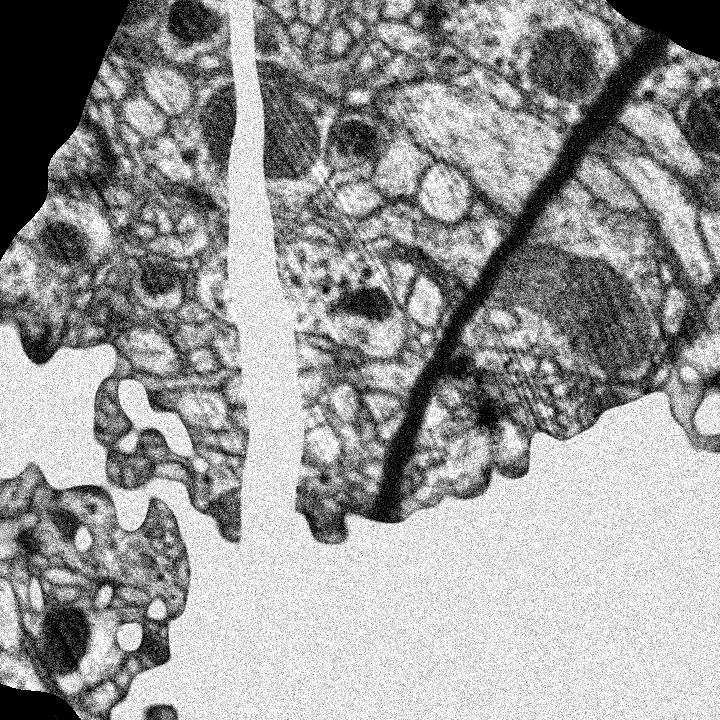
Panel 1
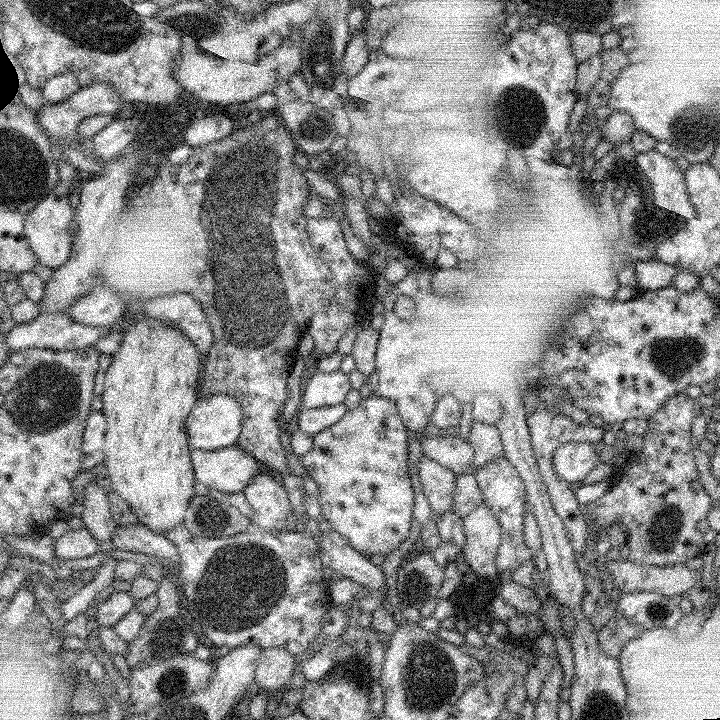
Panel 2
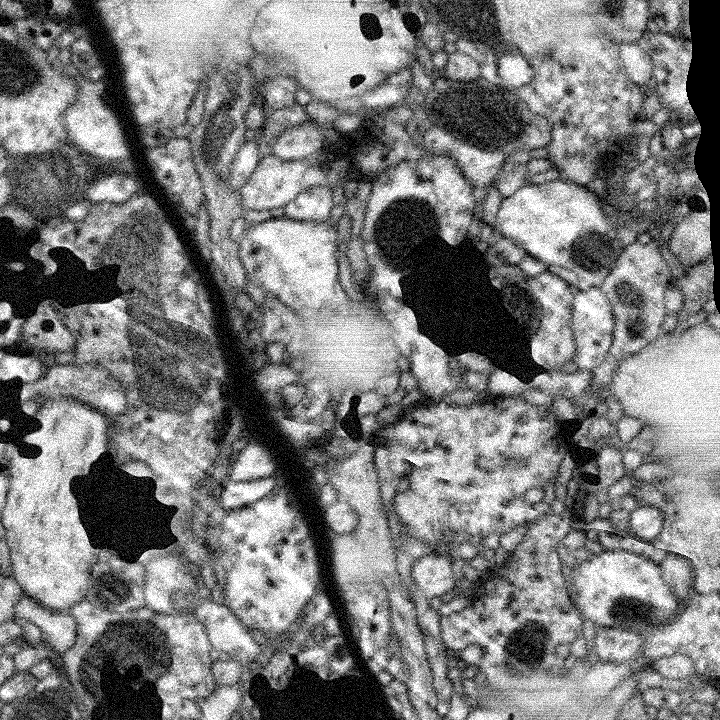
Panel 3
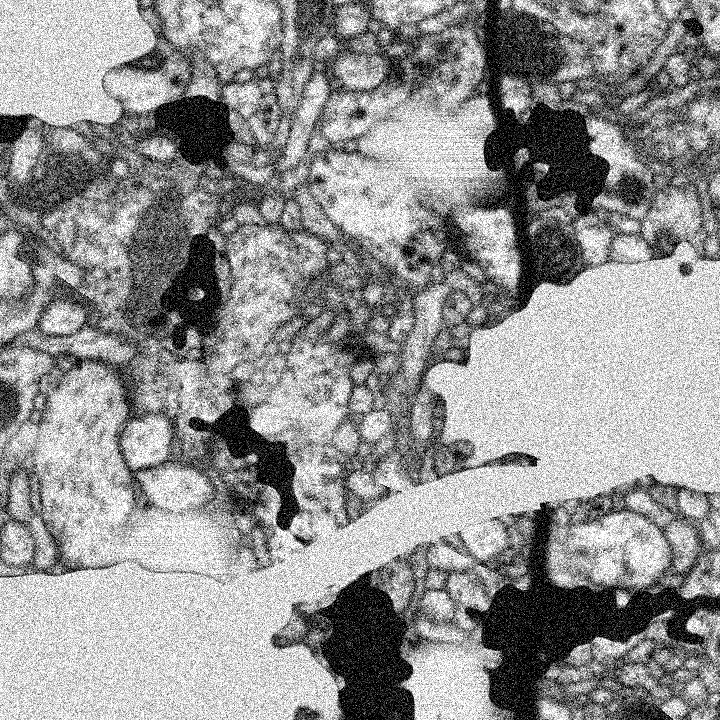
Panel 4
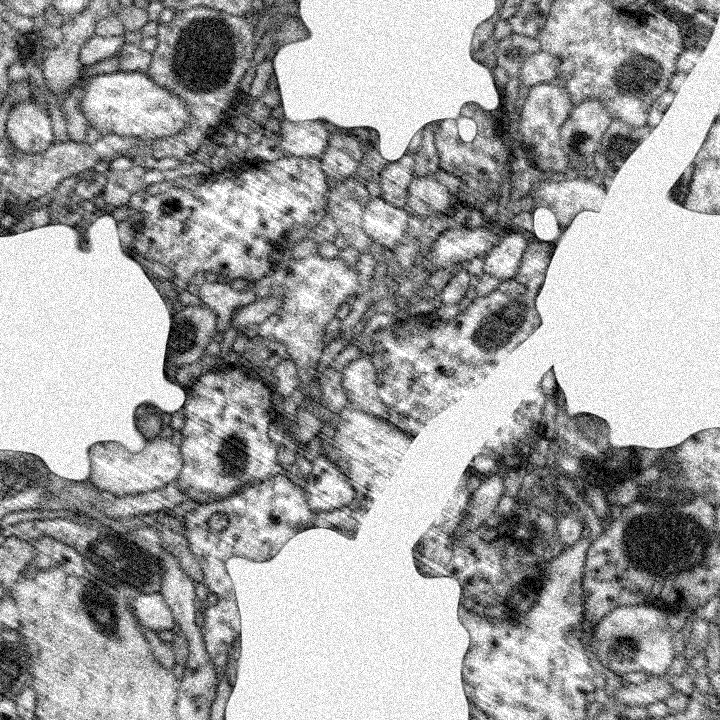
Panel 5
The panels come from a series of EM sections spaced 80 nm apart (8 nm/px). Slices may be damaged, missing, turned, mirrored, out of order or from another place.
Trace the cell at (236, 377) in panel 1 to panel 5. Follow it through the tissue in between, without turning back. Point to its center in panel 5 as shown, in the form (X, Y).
(428, 195)

